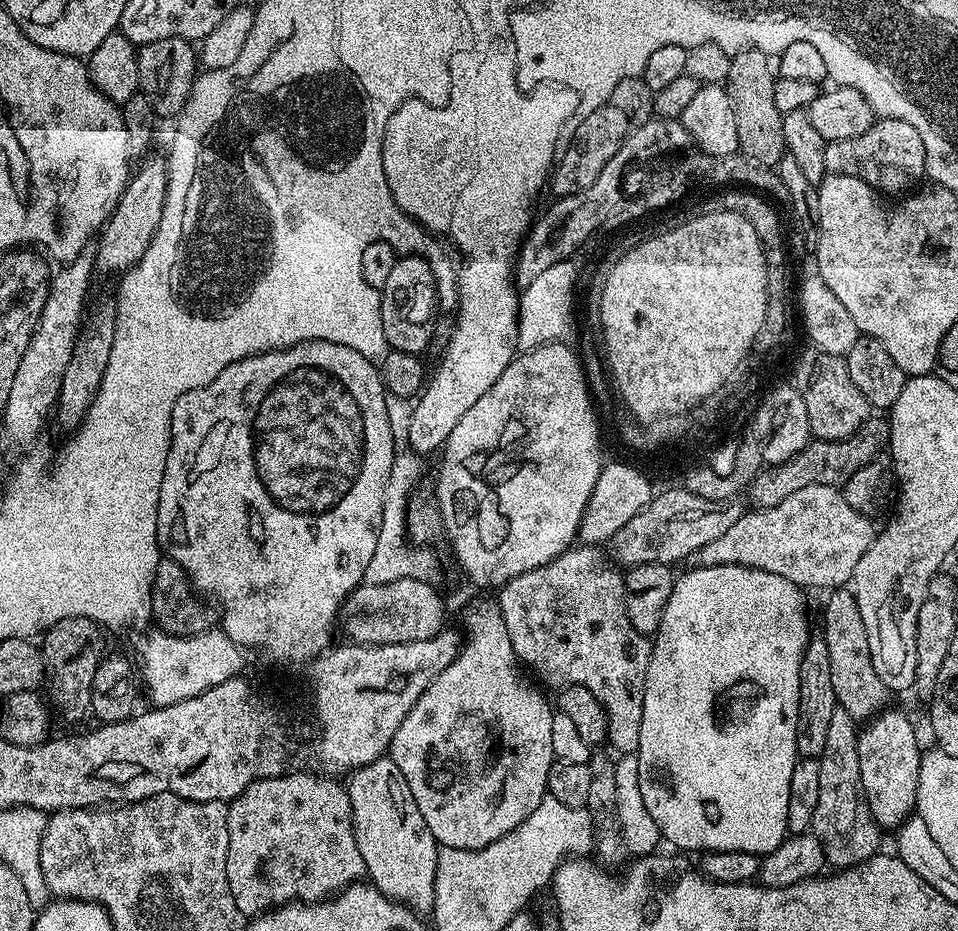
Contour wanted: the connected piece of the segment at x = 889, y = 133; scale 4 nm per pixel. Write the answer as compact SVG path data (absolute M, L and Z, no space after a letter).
M880 118L870 126L870 130L858 134L858 138L827 141L826 166L829 173L850 174L881 194L904 194L913 187L911 184L919 176L925 175L926 146L922 146L922 137L914 126L910 126L910 122L902 122L898 118Z

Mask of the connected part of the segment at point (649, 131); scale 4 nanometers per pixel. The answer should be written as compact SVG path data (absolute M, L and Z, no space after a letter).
M654 116L634 130L586 190L555 199L544 216L539 215L533 221L524 239L521 240L516 263L513 265L513 281L516 286L523 290L553 264L571 259L573 253L593 233L596 234L601 229L609 211L623 198L624 181L628 170L683 151L685 149L683 147L690 143L691 136L680 120Z

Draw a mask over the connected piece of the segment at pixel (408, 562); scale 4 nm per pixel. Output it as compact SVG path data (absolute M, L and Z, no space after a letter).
M404 450L397 451L390 470L390 482L386 486L386 498L382 506L382 530L378 530L378 546L374 549L374 558L370 558L370 566L366 566L364 583L385 584L402 578L429 582L437 579L435 576L440 572L439 558L429 551L429 547L406 542L409 539L408 501L417 491L416 483L420 480L420 471L423 468L423 462L414 453L404 452Z

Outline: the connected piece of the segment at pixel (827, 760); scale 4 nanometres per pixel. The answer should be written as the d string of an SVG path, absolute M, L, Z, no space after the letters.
M836 707L830 718L830 727L826 733L826 746L820 755L818 807L814 809L811 831L822 842L824 859L833 869L852 868L863 860L868 860L881 851L880 835L882 829L870 814L866 794L862 790L862 770L858 770L858 721L842 707Z

